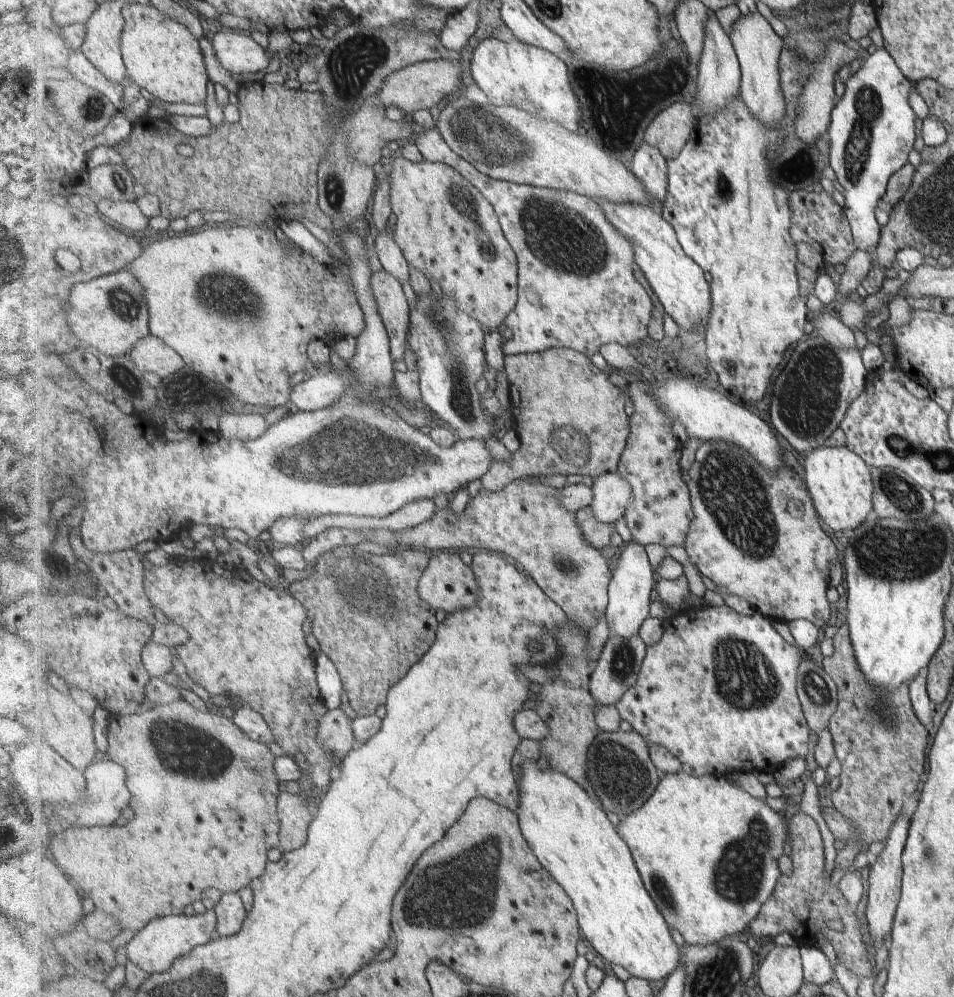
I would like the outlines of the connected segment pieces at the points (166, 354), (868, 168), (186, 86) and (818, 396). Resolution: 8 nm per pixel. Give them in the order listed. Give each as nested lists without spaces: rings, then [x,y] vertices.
[[[151,334],[133,346],[129,356],[142,373],[152,372],[161,379],[169,378],[186,366],[183,358],[163,338]]]
[[[876,49],[875,53],[864,61],[862,67],[853,74],[845,83],[845,92],[840,100],[838,100],[836,107],[832,112],[832,121],[828,130],[828,135],[830,136],[830,162],[831,167],[836,173],[837,180],[839,184],[844,188],[843,193],[846,198],[846,205],[844,206],[845,214],[848,216],[849,224],[852,228],[853,238],[857,249],[863,249],[869,251],[875,257],[877,252],[877,243],[880,238],[880,227],[877,225],[877,218],[875,218],[875,207],[881,206],[880,198],[884,196],[884,190],[887,188],[888,178],[896,173],[906,162],[907,154],[913,146],[913,140],[915,140],[915,113],[913,109],[909,106],[909,101],[907,97],[909,96],[909,91],[911,90],[911,84],[909,80],[905,78],[905,75],[900,71],[900,64],[898,60],[894,59],[887,51],[882,49]]]
[[[128,4],[122,8],[122,13],[125,24],[121,34],[121,56],[127,80],[164,102],[205,103],[209,74],[199,40],[191,34],[191,30],[150,4]]]
[[[821,336],[799,342],[786,364],[772,388],[770,421],[778,434],[794,448],[794,453],[802,457],[825,446],[832,434],[840,428],[852,404],[865,392],[872,373],[865,368],[857,349],[842,349]]]

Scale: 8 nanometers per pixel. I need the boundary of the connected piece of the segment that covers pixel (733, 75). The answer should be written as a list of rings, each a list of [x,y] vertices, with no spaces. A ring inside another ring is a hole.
[[[710,10],[708,21],[706,22],[706,37],[702,57],[700,58],[697,82],[697,95],[695,100],[697,119],[703,115],[701,111],[706,113],[716,113],[718,110],[724,109],[731,99],[738,97],[742,92],[742,70],[740,60],[736,53],[731,34],[727,34],[721,26],[721,22],[717,20],[717,16],[713,10]]]

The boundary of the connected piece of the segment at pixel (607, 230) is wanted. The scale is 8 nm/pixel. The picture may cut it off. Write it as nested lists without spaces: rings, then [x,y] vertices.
[[[437,127],[425,130],[418,128],[415,143],[424,155],[424,159],[455,168],[463,174],[464,179],[468,179],[483,192],[493,204],[505,237],[516,251],[519,273],[518,302],[516,310],[509,314],[504,323],[504,327],[509,328],[513,334],[513,338],[502,348],[505,356],[539,353],[555,347],[569,347],[587,356],[593,356],[600,352],[602,346],[611,343],[628,347],[650,339],[649,329],[655,306],[648,290],[635,276],[636,246],[617,230],[596,199],[573,191],[558,191],[489,178],[489,175],[477,170],[471,162],[465,161],[465,158],[456,154],[447,145]]]

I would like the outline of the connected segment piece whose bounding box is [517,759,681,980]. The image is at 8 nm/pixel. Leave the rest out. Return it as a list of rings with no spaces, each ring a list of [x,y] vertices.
[[[522,760],[517,782],[520,790],[517,813],[522,833],[540,863],[572,898],[582,934],[594,951],[602,956],[607,967],[617,964],[631,976],[647,980],[661,980],[679,969],[680,948],[671,938],[671,928],[641,880],[629,843],[617,832],[595,798],[568,774],[553,768],[541,770],[536,760]]]

